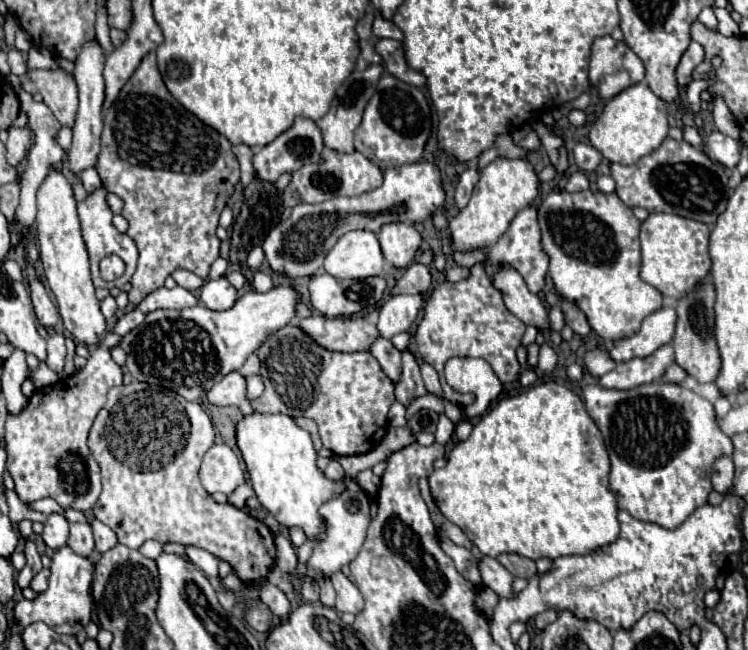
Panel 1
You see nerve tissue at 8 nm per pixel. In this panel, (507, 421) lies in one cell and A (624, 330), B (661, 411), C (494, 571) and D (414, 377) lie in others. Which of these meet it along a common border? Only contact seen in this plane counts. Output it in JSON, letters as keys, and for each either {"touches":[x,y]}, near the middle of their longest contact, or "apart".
{"A":"apart","B":{"touches":[605,448]},"C":{"touches":[486,554]},"D":"apart"}

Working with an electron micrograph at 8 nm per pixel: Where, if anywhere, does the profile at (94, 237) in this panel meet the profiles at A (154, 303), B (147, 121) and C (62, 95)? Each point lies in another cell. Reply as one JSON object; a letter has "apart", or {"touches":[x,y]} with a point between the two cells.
{"A":"apart","B":{"touches":[137,257]},"C":"apart"}

